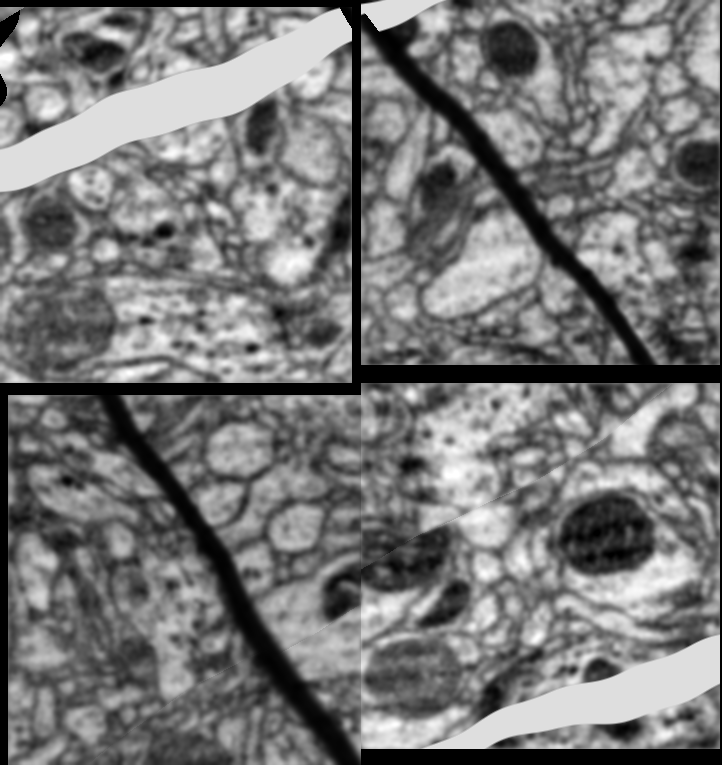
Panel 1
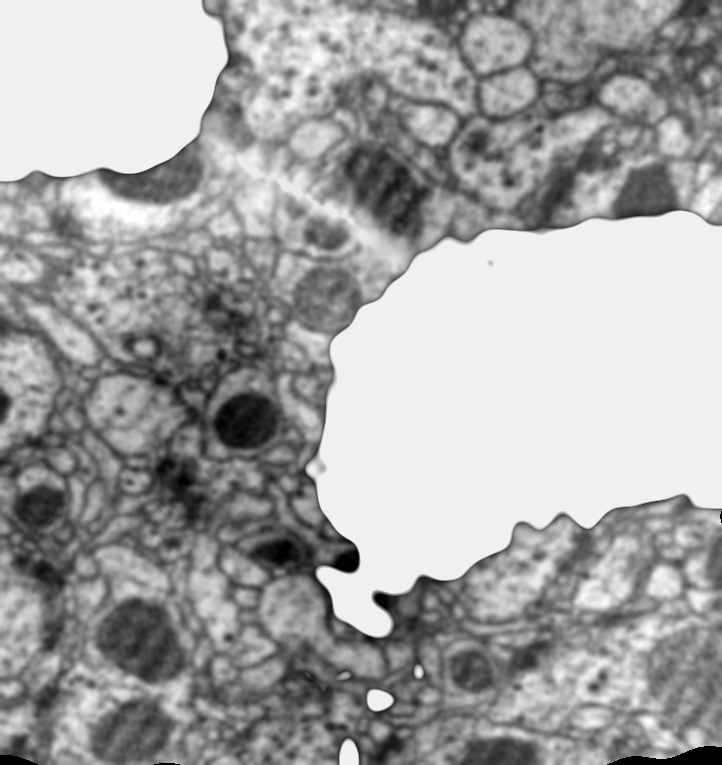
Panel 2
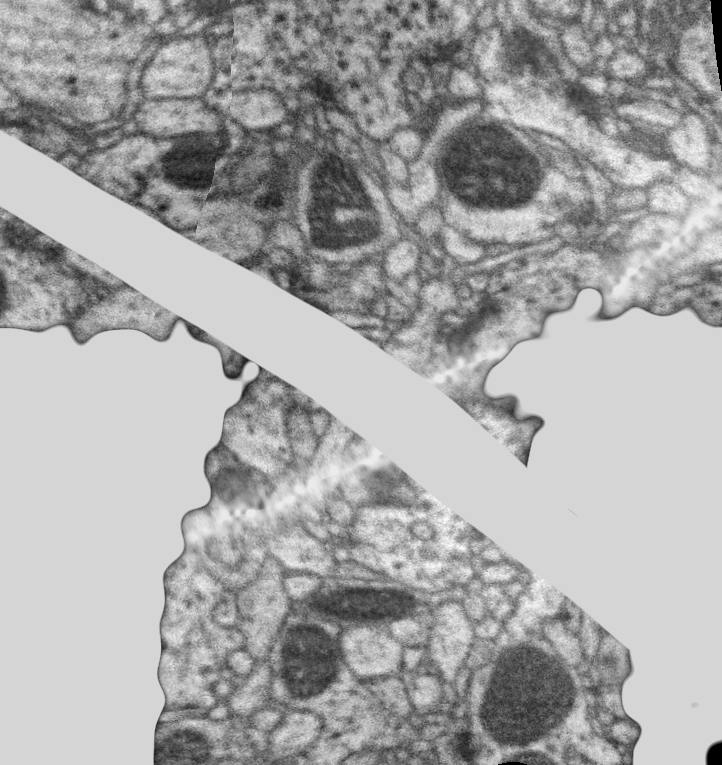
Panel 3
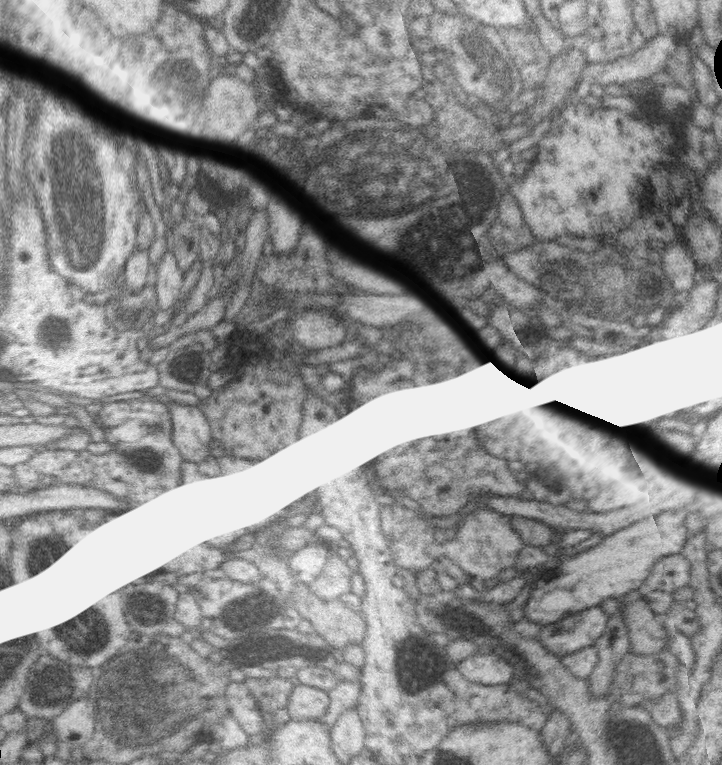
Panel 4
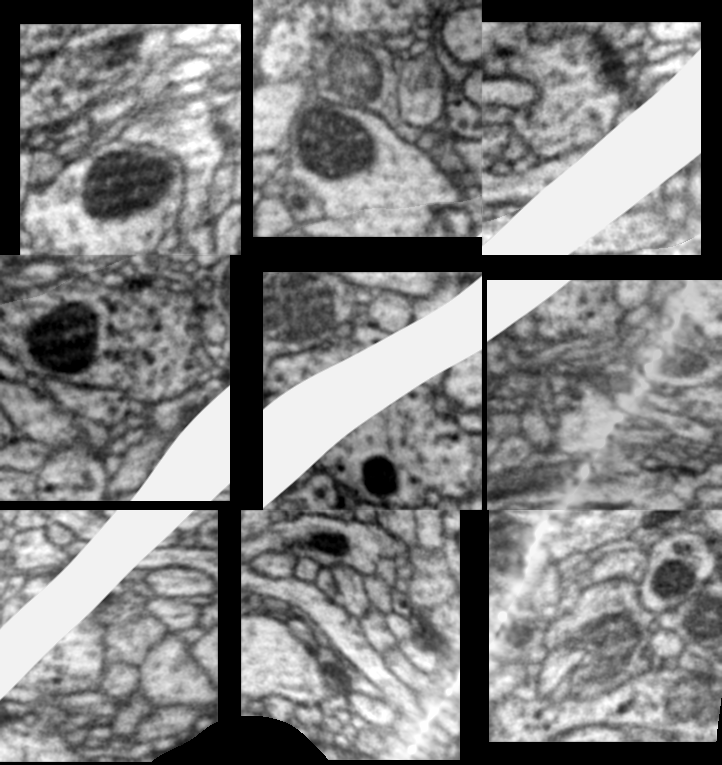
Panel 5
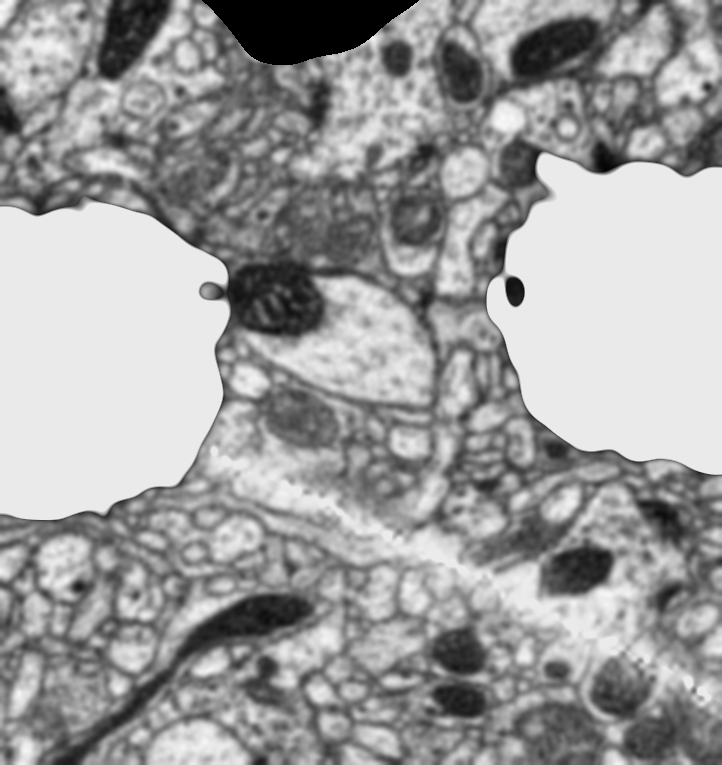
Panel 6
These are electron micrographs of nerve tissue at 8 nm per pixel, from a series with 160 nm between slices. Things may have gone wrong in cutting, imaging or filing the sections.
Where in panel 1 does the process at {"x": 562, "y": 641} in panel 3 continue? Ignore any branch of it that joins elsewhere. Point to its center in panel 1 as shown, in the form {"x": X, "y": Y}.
{"x": 656, "y": 253}

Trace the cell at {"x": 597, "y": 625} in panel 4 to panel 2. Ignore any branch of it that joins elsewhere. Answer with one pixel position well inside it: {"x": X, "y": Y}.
{"x": 241, "y": 570}

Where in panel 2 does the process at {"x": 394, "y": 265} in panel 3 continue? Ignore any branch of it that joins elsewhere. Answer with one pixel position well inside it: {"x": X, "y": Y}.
{"x": 261, "y": 256}

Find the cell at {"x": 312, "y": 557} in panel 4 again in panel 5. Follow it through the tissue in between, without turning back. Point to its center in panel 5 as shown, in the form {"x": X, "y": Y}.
{"x": 428, "y": 515}

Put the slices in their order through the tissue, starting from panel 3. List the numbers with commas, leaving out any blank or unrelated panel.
3, 2, 1, 5, 6, 4

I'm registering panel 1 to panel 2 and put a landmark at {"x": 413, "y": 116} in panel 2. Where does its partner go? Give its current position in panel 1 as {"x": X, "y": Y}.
{"x": 330, "y": 524}

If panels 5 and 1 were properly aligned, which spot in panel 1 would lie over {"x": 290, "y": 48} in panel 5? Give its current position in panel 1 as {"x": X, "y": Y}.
{"x": 464, "y": 477}

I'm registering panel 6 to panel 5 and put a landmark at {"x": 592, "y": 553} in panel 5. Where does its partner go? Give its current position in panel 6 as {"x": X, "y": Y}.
{"x": 553, "y": 643}

